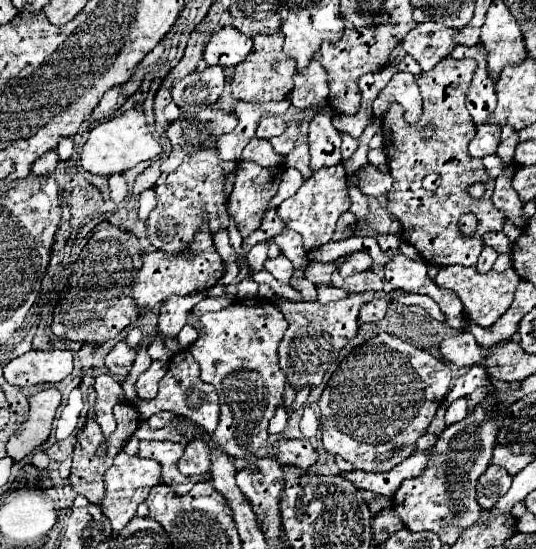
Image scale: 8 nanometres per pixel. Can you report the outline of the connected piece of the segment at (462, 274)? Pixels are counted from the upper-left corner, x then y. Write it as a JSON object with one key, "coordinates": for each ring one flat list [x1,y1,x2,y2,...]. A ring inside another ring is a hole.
{"coordinates":[[452,265,452,267,446,267,446,269,440,269,438,275,434,277,434,283,440,287,440,289,450,289,458,295,458,299,462,301,464,305,464,315,468,317,470,323,476,323,480,327,490,327,498,321,498,317,502,317,508,307,512,305,514,301,514,291,516,291,516,285,520,283,520,277,508,269,504,273,496,273,496,271,490,271,490,273,474,273,474,267,462,267,462,265]]}

